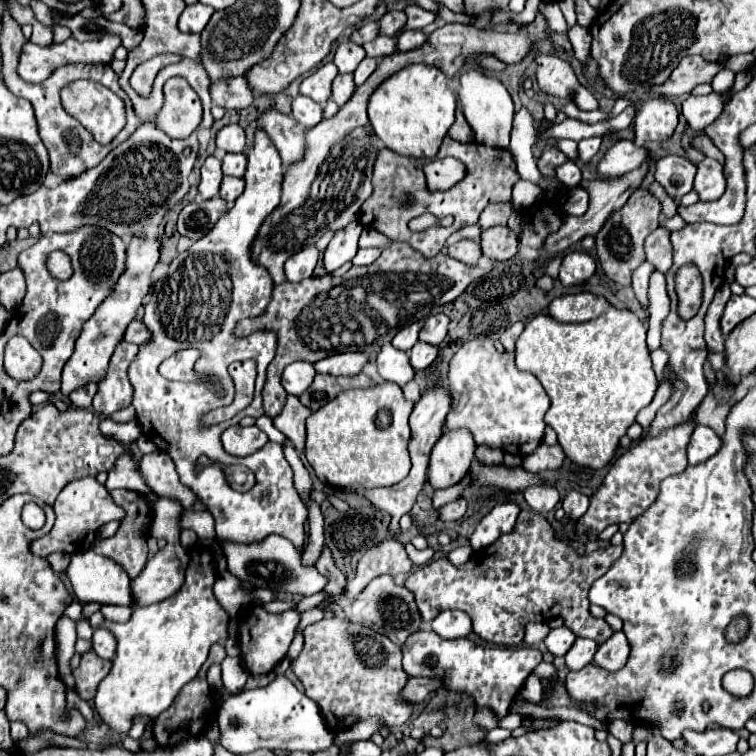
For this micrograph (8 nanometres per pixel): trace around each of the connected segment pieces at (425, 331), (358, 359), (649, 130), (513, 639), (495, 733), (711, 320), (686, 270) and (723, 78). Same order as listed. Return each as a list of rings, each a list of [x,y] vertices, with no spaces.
[[[445,314],[429,316],[419,332],[419,340],[433,344],[433,346],[439,346],[443,342],[443,338],[447,336],[447,324],[449,324],[449,318]]]
[[[343,352],[327,356],[315,362],[315,370],[319,374],[333,374],[333,376],[355,376],[367,364],[367,356],[363,352]]]
[[[651,98],[637,106],[635,142],[665,142],[677,126],[677,106],[667,98]]]
[[[523,510],[519,514],[517,526],[511,534],[505,534],[495,544],[475,552],[469,558],[469,562],[463,564],[461,568],[455,568],[447,558],[433,560],[427,566],[415,570],[405,580],[405,588],[409,592],[413,592],[415,604],[419,608],[419,614],[421,614],[421,620],[425,626],[443,610],[449,610],[449,608],[463,610],[471,616],[473,632],[481,640],[497,644],[497,646],[519,646],[519,644],[523,644],[525,626],[529,622],[551,620],[553,612],[555,612],[555,616],[563,616],[565,626],[569,626],[575,636],[591,638],[591,640],[597,640],[597,644],[603,644],[605,640],[611,638],[613,628],[603,618],[597,620],[589,614],[587,594],[589,594],[591,584],[607,572],[609,564],[613,564],[613,560],[619,554],[621,554],[621,546],[607,546],[607,548],[595,550],[593,554],[577,556],[577,552],[573,548],[569,548],[565,542],[555,538],[551,524],[541,514],[531,512],[531,510]]]
[[[495,728],[495,730],[491,730],[481,742],[485,742],[485,744],[491,744],[491,746],[495,746],[495,744],[499,744],[499,742],[503,742],[503,740],[507,740],[511,736],[511,732],[509,730],[503,730],[503,728]]]
[[[725,282],[717,290],[717,294],[707,310],[707,316],[705,316],[705,342],[715,352],[723,352],[723,334],[721,334],[719,320],[721,320],[721,314],[723,314],[723,308],[725,308],[729,296],[731,296],[731,290],[729,290],[729,284]]]
[[[683,266],[677,272],[677,296],[679,296],[679,316],[689,320],[697,314],[701,306],[701,274],[693,266]]]
[[[723,68],[723,70],[713,78],[711,86],[713,86],[715,92],[725,92],[725,90],[729,90],[729,88],[733,86],[733,80],[735,80],[735,72],[729,70],[729,68]]]

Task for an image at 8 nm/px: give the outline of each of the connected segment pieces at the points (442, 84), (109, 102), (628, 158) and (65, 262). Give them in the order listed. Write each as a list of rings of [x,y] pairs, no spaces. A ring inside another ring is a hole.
[[[413,64],[393,74],[391,78],[387,78],[373,92],[369,100],[369,120],[377,138],[385,144],[385,148],[393,150],[395,154],[401,154],[407,158],[435,158],[441,146],[441,140],[447,136],[451,124],[455,122],[455,92],[451,90],[449,80],[441,70],[437,70],[435,66]]]
[[[77,80],[73,84],[69,84],[63,92],[63,106],[69,114],[73,114],[77,120],[81,120],[81,124],[85,124],[85,128],[89,128],[89,132],[93,134],[95,140],[99,140],[101,144],[107,144],[115,138],[115,134],[125,126],[125,110],[123,110],[123,100],[117,98],[113,92],[109,92],[109,88],[91,82],[91,80]]]
[[[619,140],[613,148],[607,150],[605,158],[599,162],[599,174],[603,176],[621,176],[639,168],[649,156],[645,146],[637,146],[631,140]]]
[[[53,252],[49,256],[47,268],[55,278],[69,278],[71,276],[71,262],[69,262],[69,256],[65,256],[63,252]]]

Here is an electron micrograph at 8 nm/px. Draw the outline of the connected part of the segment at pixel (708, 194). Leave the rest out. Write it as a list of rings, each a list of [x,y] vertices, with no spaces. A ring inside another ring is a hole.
[[[705,158],[703,162],[699,162],[693,190],[699,194],[699,200],[703,200],[703,202],[717,200],[725,192],[723,166],[711,158]]]

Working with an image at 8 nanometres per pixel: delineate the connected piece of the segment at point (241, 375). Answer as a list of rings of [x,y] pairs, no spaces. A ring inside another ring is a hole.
[[[251,360],[247,362],[233,362],[229,364],[229,376],[235,384],[235,398],[229,406],[217,408],[205,418],[207,424],[217,424],[221,420],[233,418],[237,412],[247,408],[253,400],[253,386],[255,386],[255,364]]]

